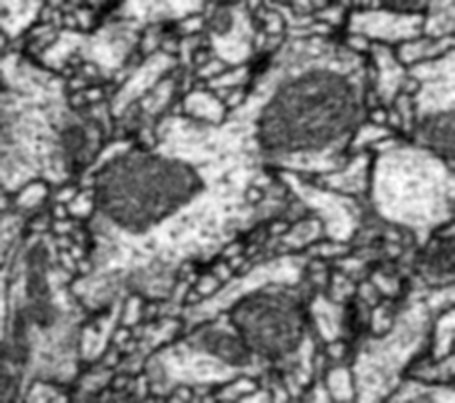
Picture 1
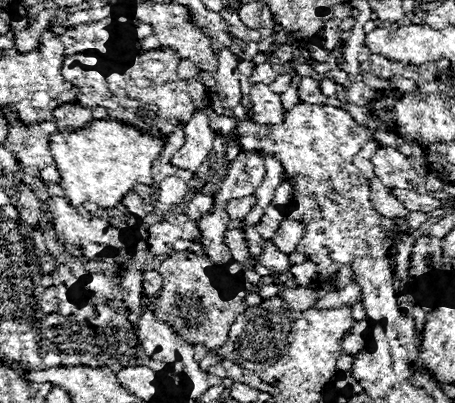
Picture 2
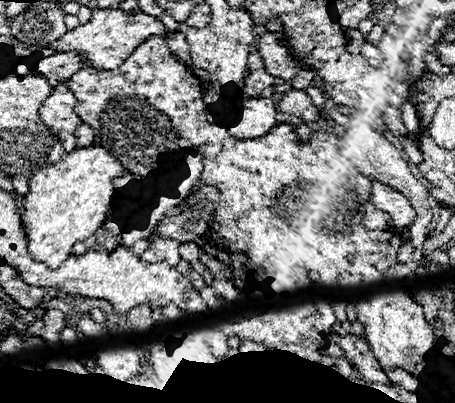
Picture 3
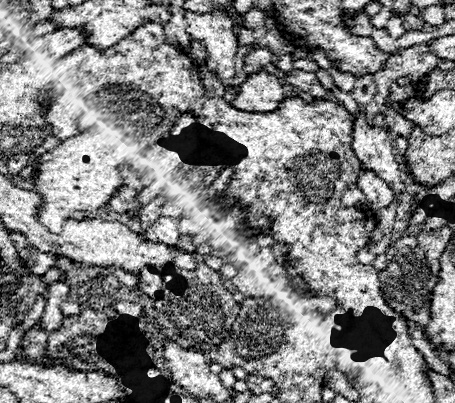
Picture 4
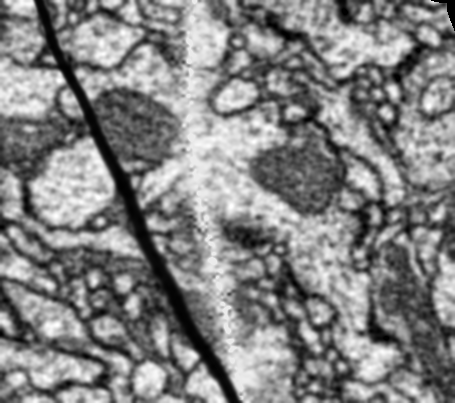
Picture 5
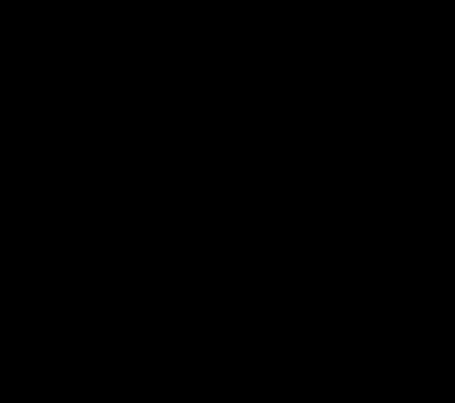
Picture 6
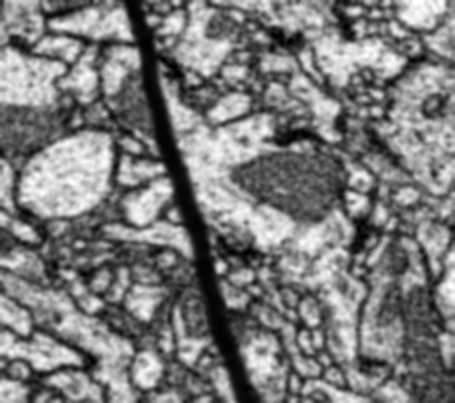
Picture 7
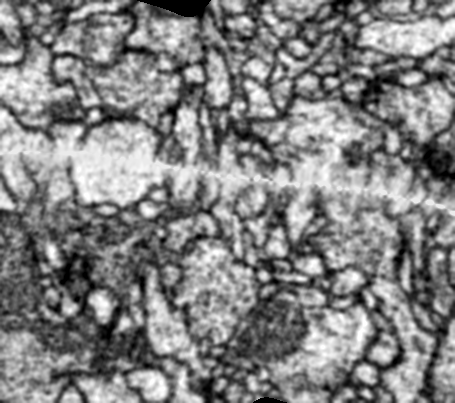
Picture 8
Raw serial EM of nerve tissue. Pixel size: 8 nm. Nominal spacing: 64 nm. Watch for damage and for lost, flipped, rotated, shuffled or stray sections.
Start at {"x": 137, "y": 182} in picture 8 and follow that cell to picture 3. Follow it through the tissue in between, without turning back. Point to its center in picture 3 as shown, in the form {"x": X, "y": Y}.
{"x": 73, "y": 202}

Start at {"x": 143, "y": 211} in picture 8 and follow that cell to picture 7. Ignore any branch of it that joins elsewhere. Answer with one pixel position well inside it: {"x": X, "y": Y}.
{"x": 136, "y": 171}

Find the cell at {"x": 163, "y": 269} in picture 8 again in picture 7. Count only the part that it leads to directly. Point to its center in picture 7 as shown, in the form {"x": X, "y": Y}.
{"x": 165, "y": 261}

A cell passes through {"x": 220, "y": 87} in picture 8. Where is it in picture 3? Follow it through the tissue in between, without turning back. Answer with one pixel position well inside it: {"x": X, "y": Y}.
{"x": 223, "y": 50}

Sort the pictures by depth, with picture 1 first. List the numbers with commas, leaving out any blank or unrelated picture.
1, 7, 5, 3, 4, 2, 8

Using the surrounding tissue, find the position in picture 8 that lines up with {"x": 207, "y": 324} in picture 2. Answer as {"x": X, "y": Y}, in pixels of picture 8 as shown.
{"x": 214, "y": 318}

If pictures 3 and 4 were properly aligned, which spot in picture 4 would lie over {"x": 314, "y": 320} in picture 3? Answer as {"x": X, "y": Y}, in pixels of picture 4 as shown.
{"x": 316, "y": 355}

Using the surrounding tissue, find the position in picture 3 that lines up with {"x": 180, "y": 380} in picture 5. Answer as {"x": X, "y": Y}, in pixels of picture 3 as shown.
{"x": 152, "y": 365}

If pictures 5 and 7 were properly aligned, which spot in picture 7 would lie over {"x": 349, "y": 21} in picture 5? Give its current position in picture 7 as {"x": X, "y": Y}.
{"x": 346, "y": 38}

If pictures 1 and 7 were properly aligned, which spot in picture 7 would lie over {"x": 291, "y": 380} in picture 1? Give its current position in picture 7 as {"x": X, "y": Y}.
{"x": 197, "y": 364}

